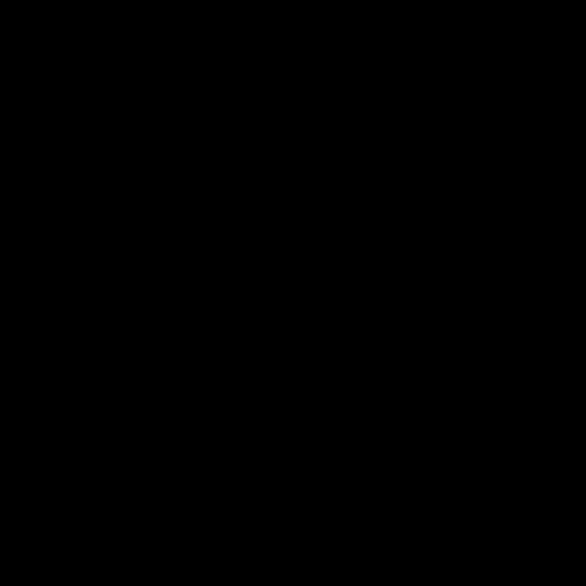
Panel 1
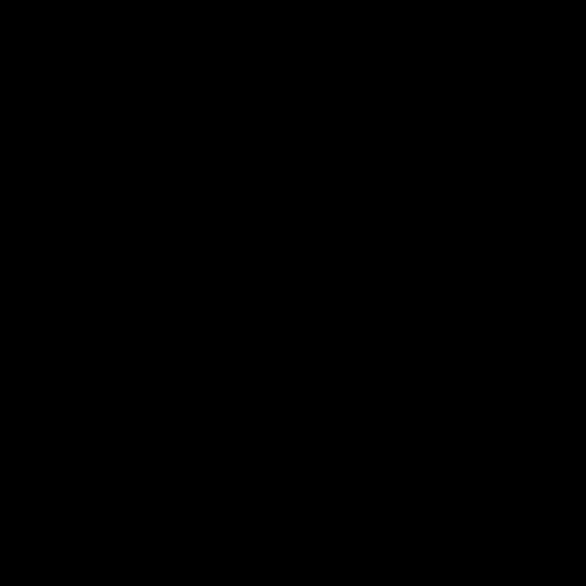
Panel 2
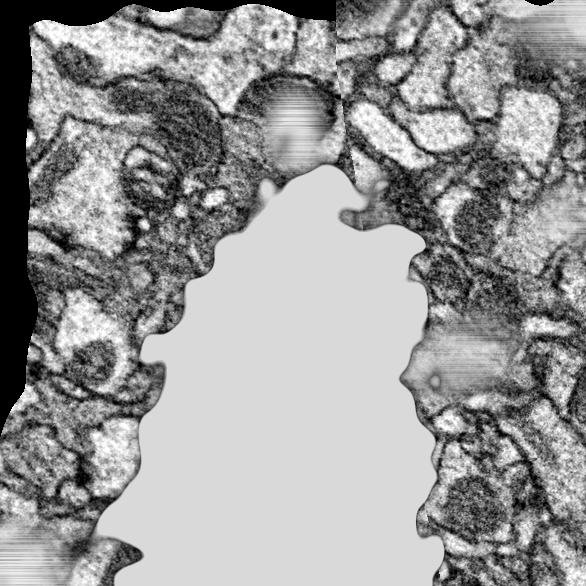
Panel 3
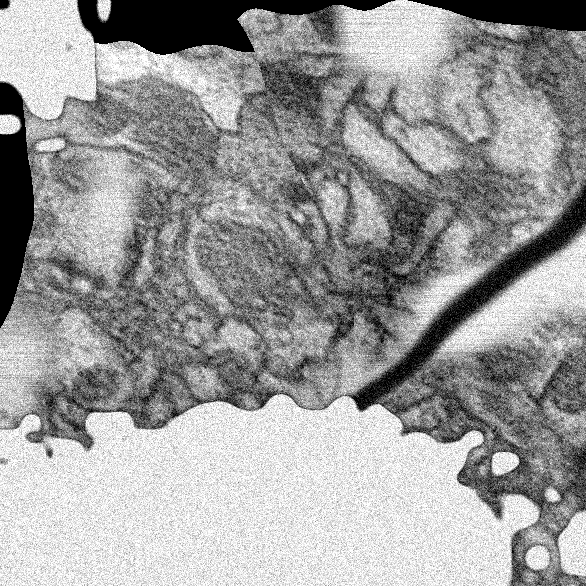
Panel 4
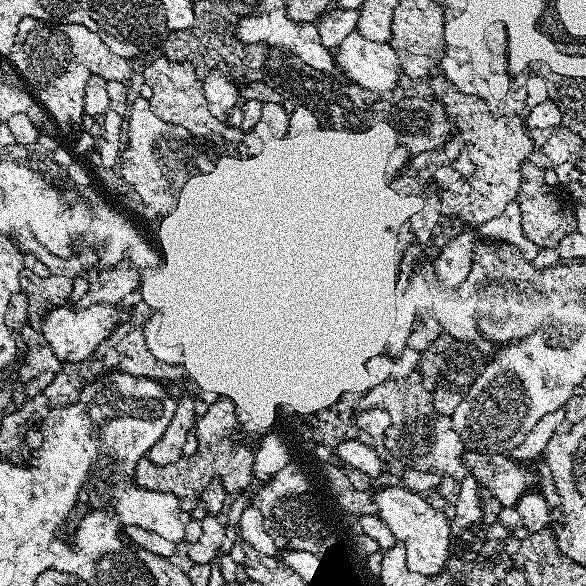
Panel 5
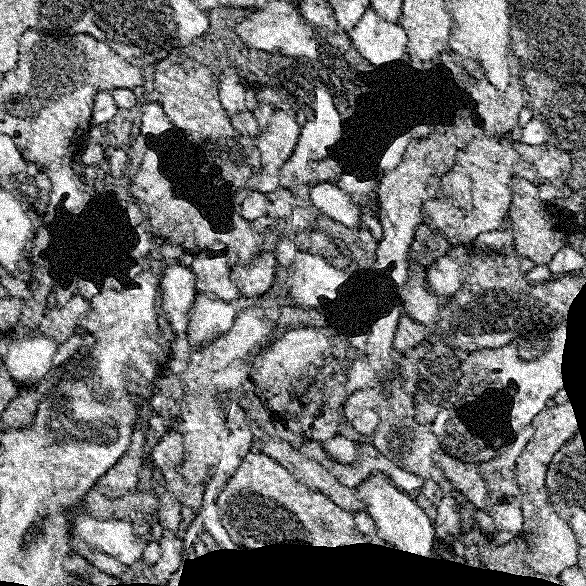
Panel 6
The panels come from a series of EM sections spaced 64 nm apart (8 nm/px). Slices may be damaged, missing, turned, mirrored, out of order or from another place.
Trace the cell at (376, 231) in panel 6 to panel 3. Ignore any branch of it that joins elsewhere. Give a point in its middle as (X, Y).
(440, 313)

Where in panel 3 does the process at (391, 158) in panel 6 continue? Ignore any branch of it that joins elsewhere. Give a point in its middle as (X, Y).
(473, 219)

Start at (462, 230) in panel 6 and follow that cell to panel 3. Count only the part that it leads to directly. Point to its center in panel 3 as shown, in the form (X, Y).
(538, 228)

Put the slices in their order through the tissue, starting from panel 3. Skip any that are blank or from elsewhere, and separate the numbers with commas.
3, 4, 5, 6

